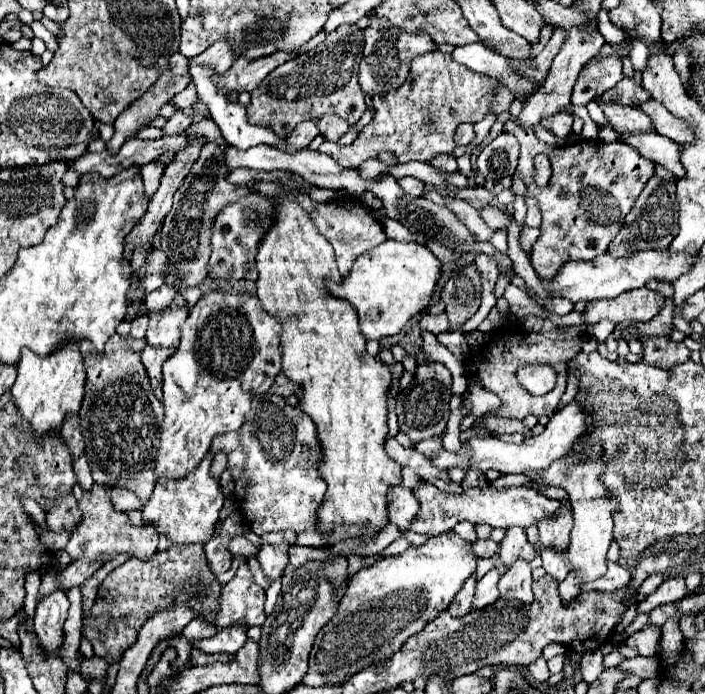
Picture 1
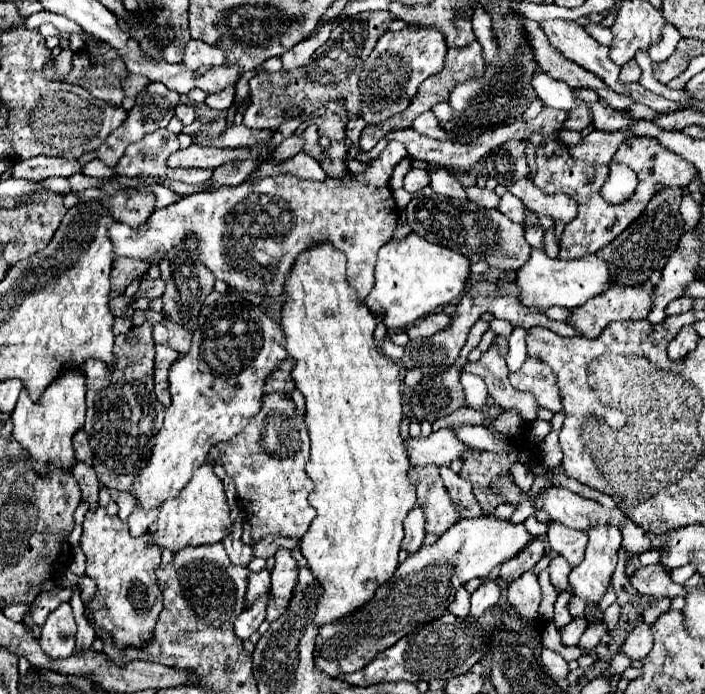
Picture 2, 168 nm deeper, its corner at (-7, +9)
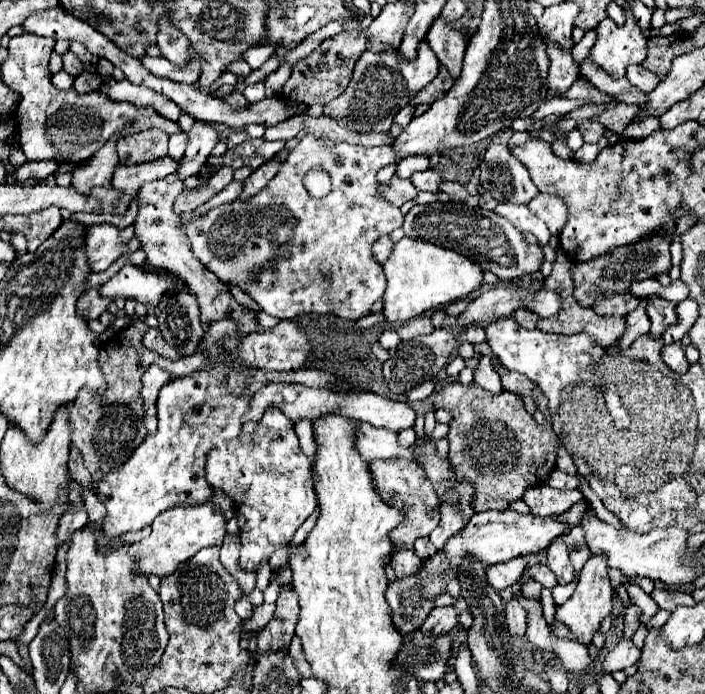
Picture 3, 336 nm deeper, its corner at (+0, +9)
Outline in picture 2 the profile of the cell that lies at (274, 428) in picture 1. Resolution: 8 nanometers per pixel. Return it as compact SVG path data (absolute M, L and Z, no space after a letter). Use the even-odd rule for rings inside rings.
M285 392L263 394L261 412L229 442L217 444L207 462L221 464L235 482L239 506L251 524L253 544L269 534L301 540L315 518L315 508L309 504L311 478L305 472L309 460L309 434L303 424L303 414L295 410L293 400Z

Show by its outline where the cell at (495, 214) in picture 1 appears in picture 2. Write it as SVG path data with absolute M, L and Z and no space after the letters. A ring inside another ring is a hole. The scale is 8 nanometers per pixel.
M469 186L469 188L465 188L465 192L467 192L467 198L471 202L479 204L481 208L497 208L497 204L499 204L499 196L493 190L479 188L479 186Z

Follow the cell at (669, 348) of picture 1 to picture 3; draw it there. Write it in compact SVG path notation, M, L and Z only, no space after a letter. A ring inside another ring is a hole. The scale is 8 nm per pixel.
M672 342L662 348L662 360L674 370L674 372L686 372L688 370L688 360L684 356L684 346L682 342Z

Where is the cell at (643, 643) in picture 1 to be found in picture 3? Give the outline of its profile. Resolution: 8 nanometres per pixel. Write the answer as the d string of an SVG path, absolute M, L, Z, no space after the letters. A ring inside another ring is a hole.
M622 638L614 650L610 650L610 654L606 656L602 668L604 672L614 672L614 670L624 670L628 666L634 666L640 658L640 648L636 648L632 644L632 640L628 638Z

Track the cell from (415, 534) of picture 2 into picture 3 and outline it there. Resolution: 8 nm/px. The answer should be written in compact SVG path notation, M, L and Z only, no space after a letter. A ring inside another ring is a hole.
M396 550L396 554L392 556L390 564L392 564L396 576L410 576L412 572L416 572L420 562L422 560L416 556L414 550Z

